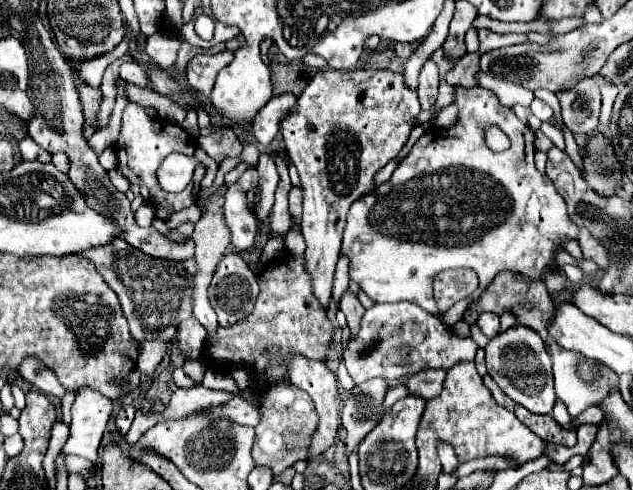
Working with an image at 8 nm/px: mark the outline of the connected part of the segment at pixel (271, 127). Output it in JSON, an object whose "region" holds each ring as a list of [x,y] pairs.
{"region":[[[291,93],[273,97],[273,99],[265,105],[265,109],[261,109],[261,111],[255,115],[249,133],[251,133],[261,145],[265,145],[265,147],[271,145],[273,137],[275,137],[277,131],[279,131],[279,121],[281,121],[285,109],[289,109],[289,107],[293,105],[293,101],[297,101],[297,99],[295,99],[295,95],[291,95]]]}

